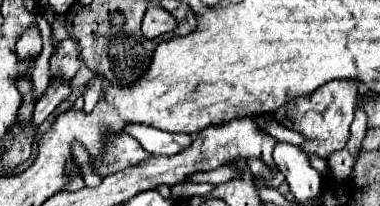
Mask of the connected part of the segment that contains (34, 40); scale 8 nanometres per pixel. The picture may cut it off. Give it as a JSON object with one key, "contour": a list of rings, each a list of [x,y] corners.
{"contour":[[[31,27],[17,41],[17,55],[23,59],[23,57],[35,57],[39,53],[41,53],[41,35],[37,27]]]}

